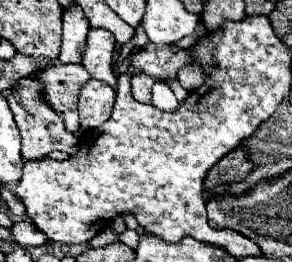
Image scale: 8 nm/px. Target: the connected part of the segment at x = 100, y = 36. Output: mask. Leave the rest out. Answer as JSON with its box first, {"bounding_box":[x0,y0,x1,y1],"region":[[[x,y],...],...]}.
{"bounding_box":[83,28,117,88],"region":[[[91,28],[87,36],[87,48],[83,54],[83,66],[85,70],[97,78],[109,84],[111,88],[117,88],[117,78],[111,72],[111,60],[115,56],[115,36],[103,28]]]}

